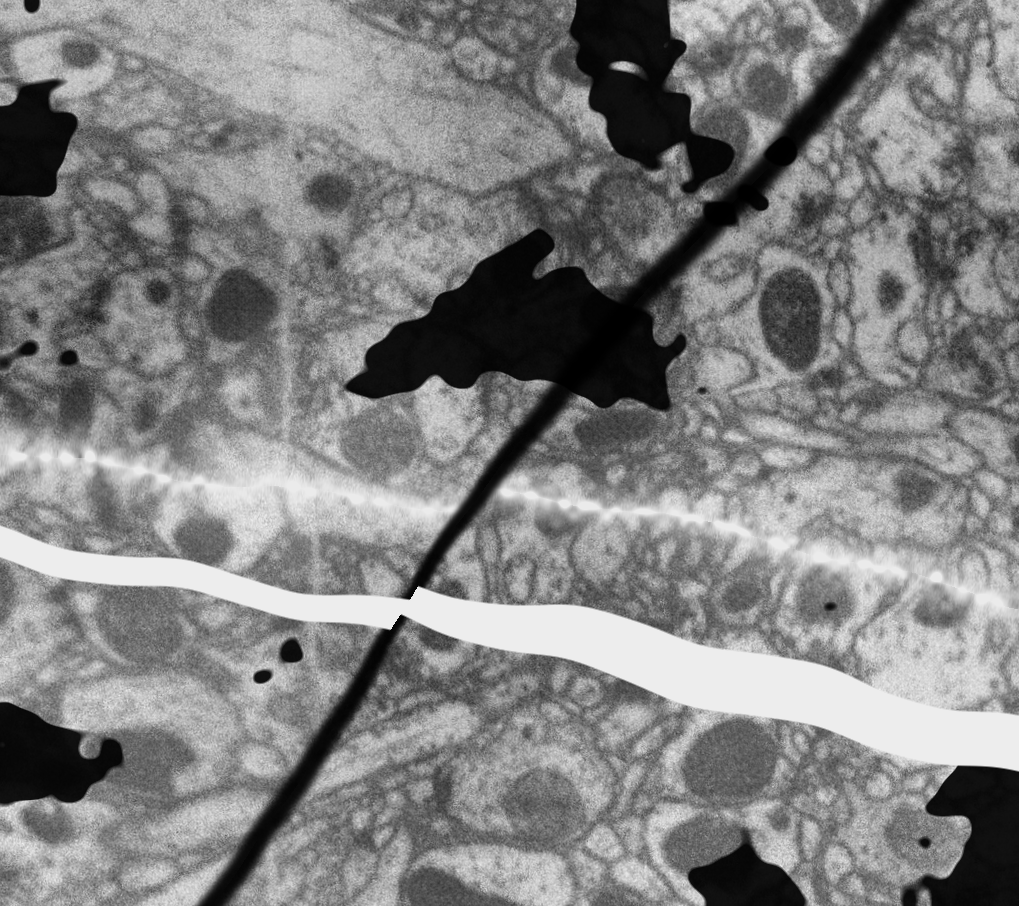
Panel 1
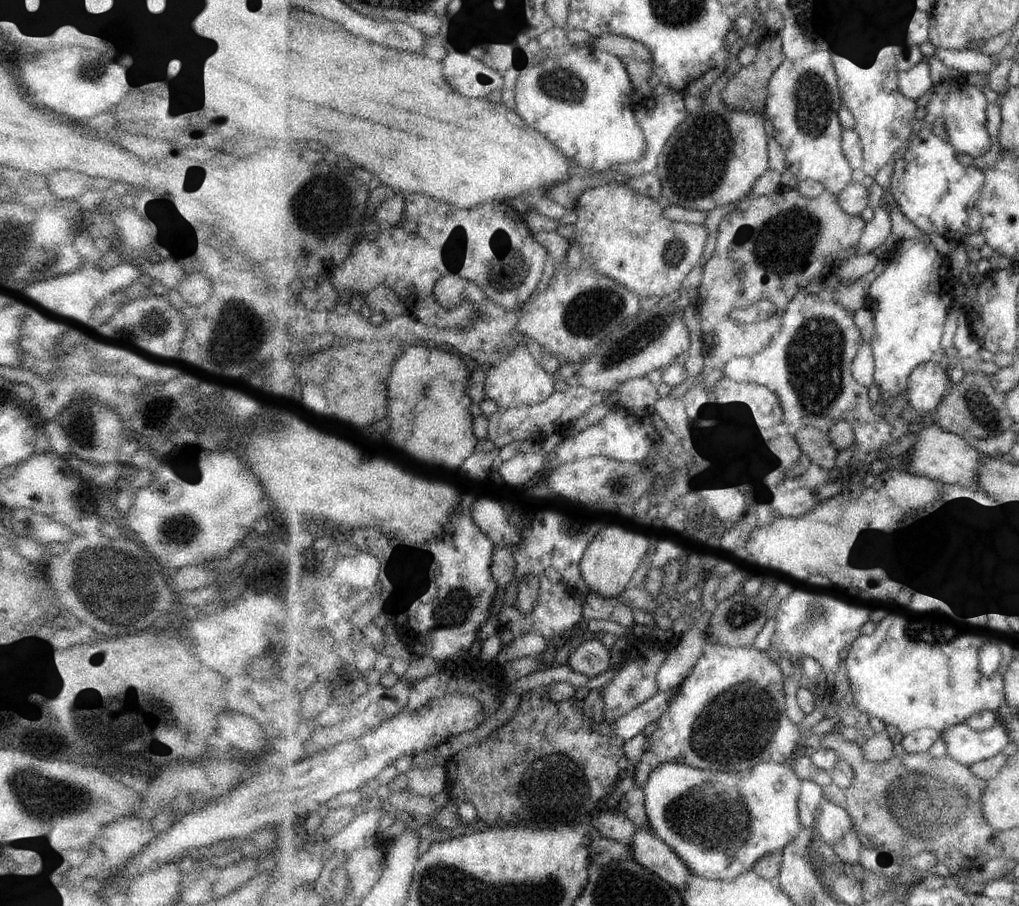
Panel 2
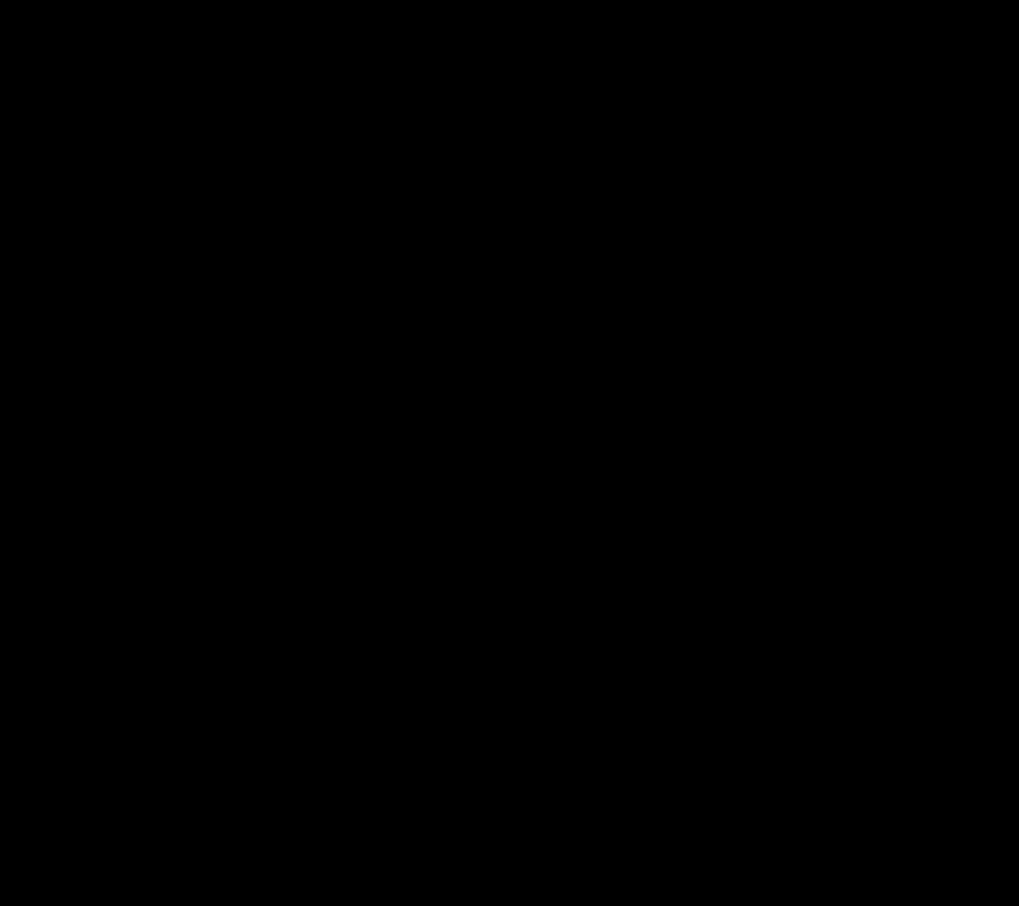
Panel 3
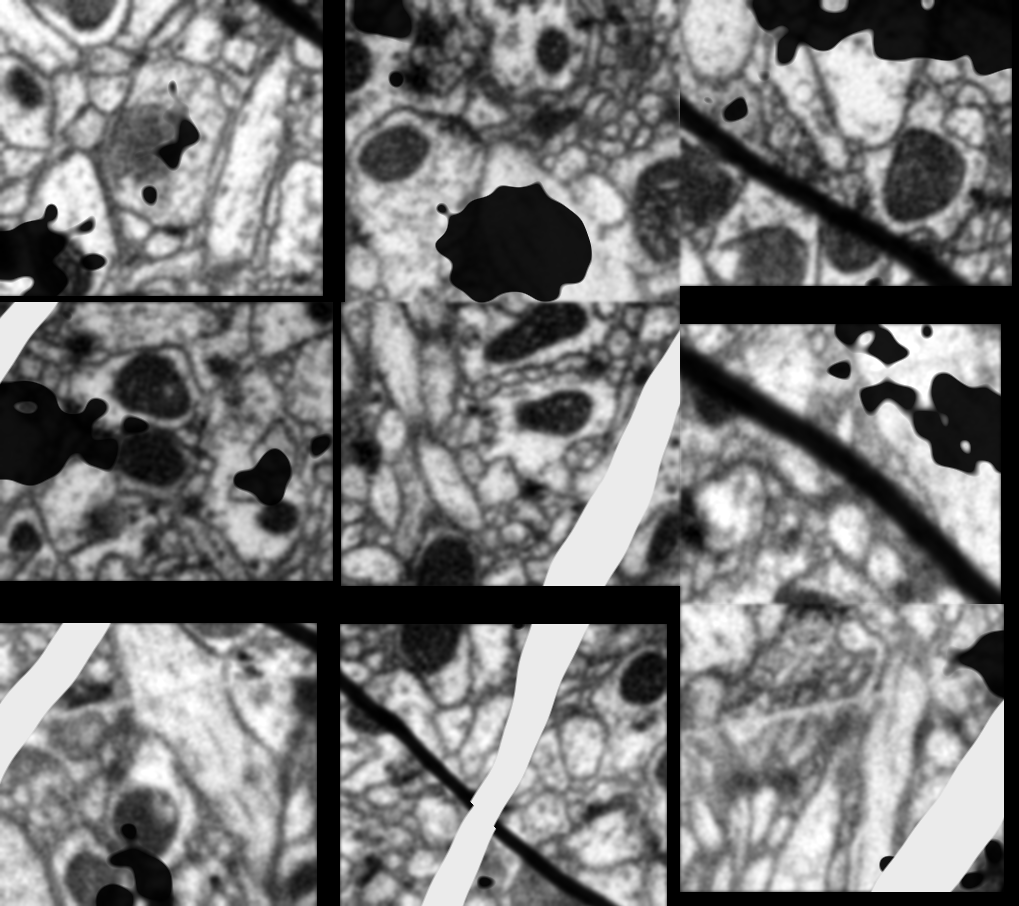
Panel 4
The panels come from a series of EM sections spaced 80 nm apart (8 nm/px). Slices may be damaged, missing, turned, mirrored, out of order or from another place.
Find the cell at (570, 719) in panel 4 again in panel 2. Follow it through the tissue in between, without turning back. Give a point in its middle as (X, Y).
(519, 381)

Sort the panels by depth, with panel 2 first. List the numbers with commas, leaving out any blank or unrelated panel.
2, 1, 4

